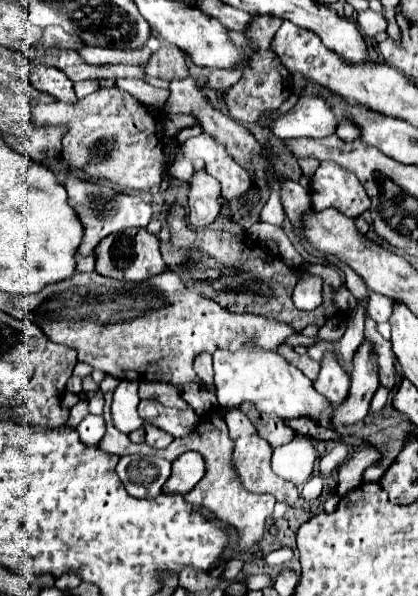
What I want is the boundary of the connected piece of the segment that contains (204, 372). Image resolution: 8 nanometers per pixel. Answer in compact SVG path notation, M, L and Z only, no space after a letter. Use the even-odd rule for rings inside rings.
M202 354L202 356L198 356L194 368L196 368L198 376L200 376L206 384L212 384L212 382L214 382L214 380L212 380L214 372L212 372L212 356L210 356L210 354Z

